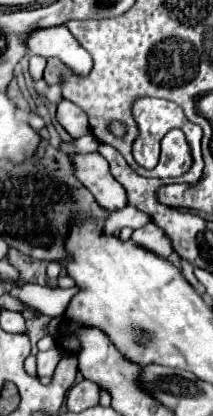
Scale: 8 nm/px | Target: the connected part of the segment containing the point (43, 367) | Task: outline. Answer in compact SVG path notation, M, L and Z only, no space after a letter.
M58 346L46 350L46 352L38 352L36 354L36 366L38 366L38 376L40 378L52 378L54 376L54 370L56 370L56 364L60 362L62 358L62 350Z

